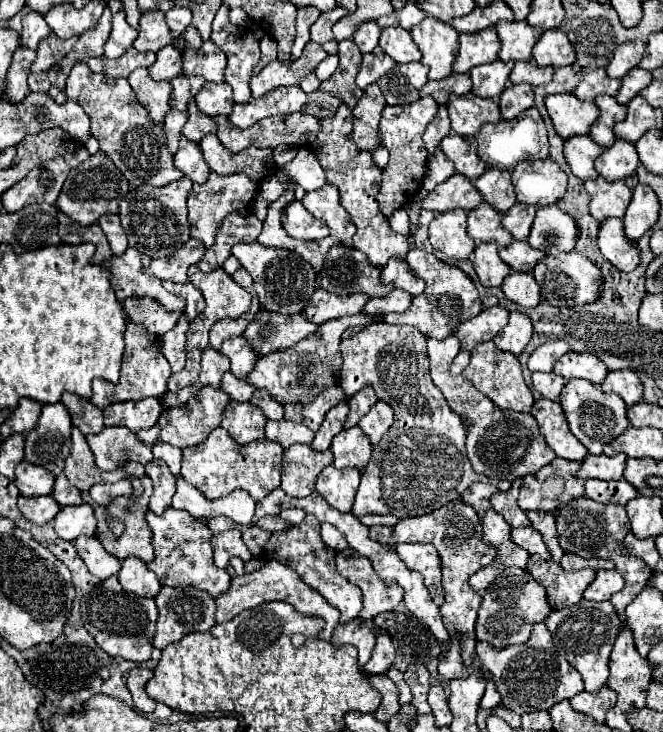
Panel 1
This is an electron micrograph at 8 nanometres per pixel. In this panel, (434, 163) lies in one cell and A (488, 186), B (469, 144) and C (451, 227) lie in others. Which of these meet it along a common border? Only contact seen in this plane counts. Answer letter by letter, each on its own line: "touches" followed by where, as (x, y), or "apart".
A: apart
B: touches (448, 158)
C: apart

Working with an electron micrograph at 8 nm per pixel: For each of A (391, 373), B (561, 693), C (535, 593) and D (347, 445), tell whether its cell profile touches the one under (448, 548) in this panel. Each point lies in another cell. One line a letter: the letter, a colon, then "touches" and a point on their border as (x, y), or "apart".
A: touches (431, 511)
B: touches (477, 656)
C: touches (476, 618)
D: apart

